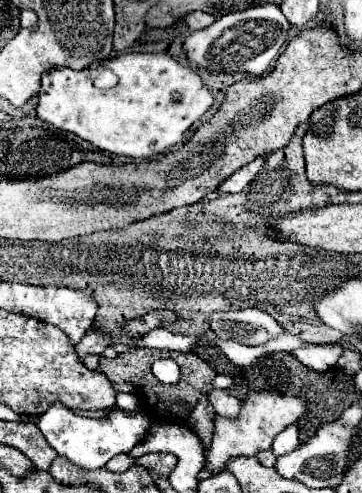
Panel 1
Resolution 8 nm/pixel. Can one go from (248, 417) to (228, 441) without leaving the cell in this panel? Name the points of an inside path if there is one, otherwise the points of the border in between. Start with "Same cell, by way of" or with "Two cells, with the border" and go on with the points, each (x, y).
Same cell, by way of (249, 436)

